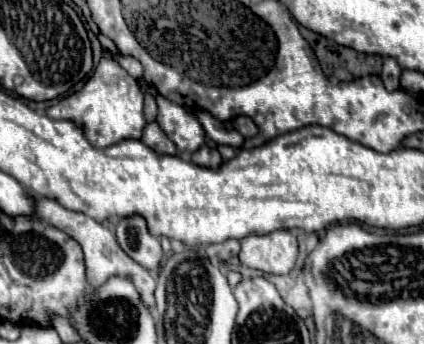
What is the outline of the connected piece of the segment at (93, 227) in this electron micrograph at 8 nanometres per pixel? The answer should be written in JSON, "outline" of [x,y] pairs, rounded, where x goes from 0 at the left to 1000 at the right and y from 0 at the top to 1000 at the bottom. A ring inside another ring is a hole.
{"outline":[[[87,576],[87,634],[116,645],[120,657],[134,657],[139,669],[153,669],[153,680],[163,680],[172,698],[186,703],[186,715],[200,733],[200,773],[205,773],[205,814],[215,814],[215,831],[238,831],[238,820],[248,820],[248,808],[262,802],[290,802],[304,808],[318,831],[323,849],[333,855],[333,878],[342,878],[342,890],[366,890],[366,866],[361,866],[361,843],[366,843],[366,808],[351,797],[351,785],[342,785],[337,773],[328,773],[323,762],[314,762],[276,709],[271,680],[248,663],[243,651],[224,645],[219,634],[191,622],[191,616],[172,616],[149,605],[144,593],[134,593],[130,581],[116,576]]]}

